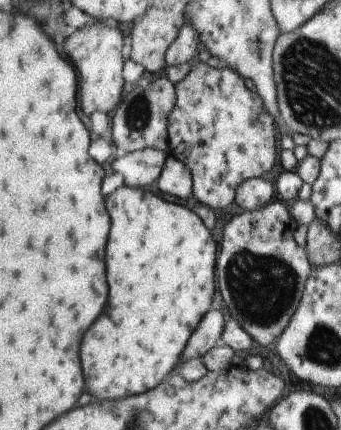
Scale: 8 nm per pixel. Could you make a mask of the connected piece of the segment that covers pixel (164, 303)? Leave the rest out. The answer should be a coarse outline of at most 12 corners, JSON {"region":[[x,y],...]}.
{"region":[[150,189],[109,197],[89,393],[161,385],[215,299],[217,243]]}

